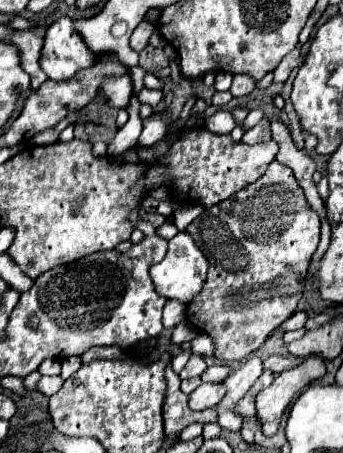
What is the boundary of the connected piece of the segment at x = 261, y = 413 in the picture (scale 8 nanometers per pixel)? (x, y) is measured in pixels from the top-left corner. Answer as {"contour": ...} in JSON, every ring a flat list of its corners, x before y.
{"contour":[[308,357,298,367,282,371,274,377,274,383,258,393,256,397,256,417,262,423,264,435,274,435,282,421,284,411,300,391,324,377,326,365,320,357]]}

